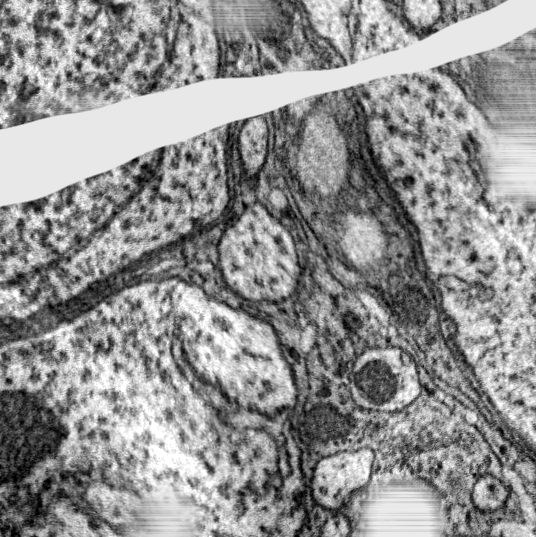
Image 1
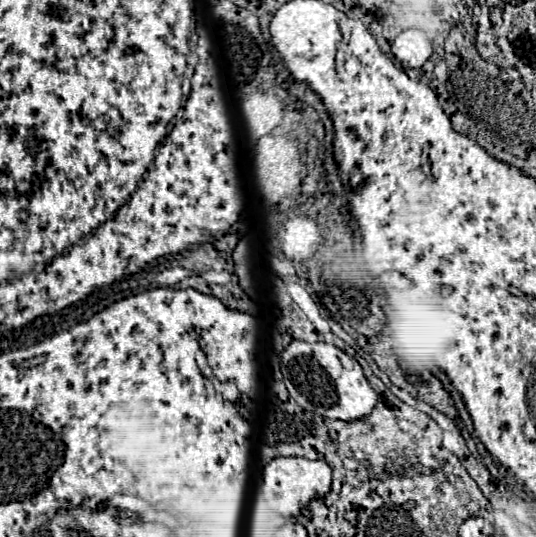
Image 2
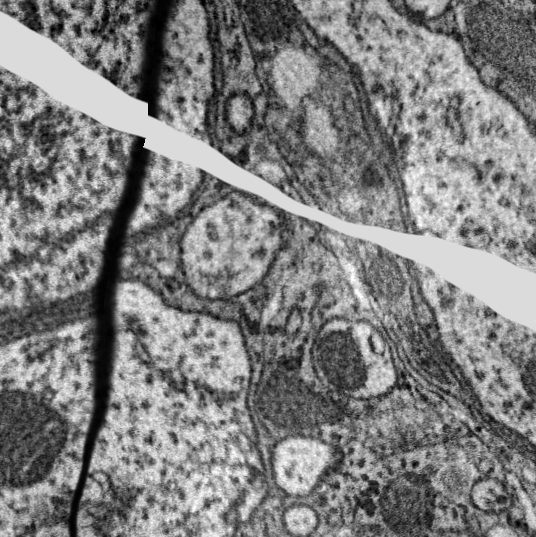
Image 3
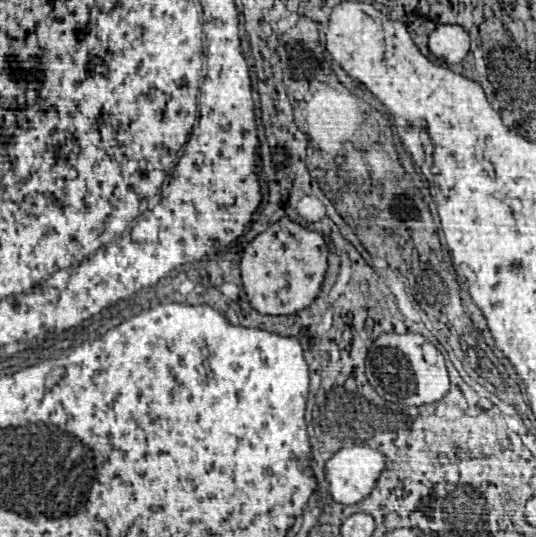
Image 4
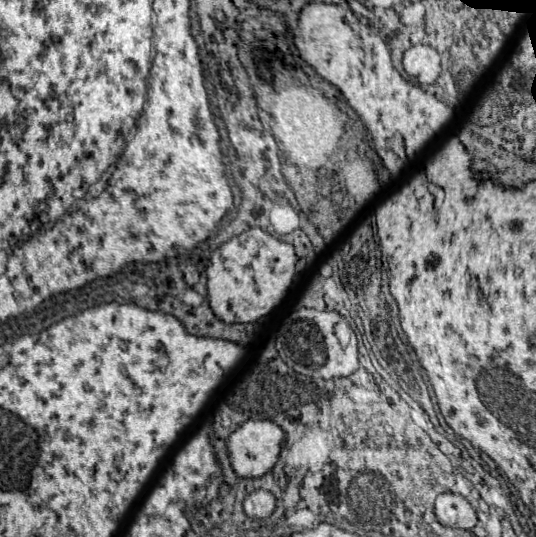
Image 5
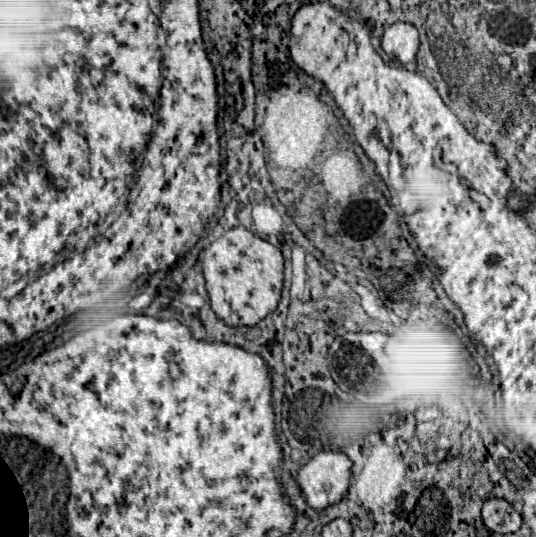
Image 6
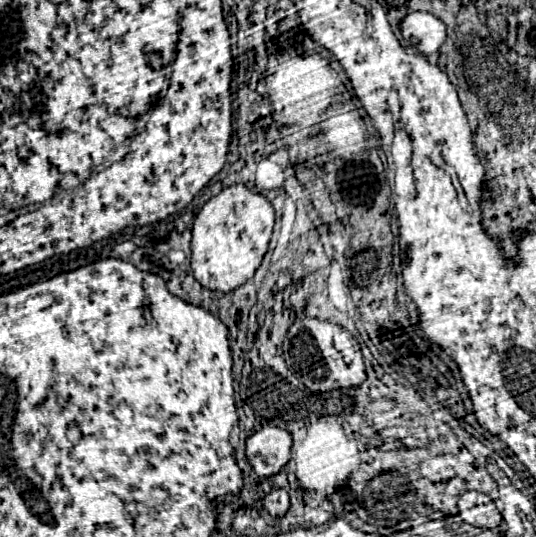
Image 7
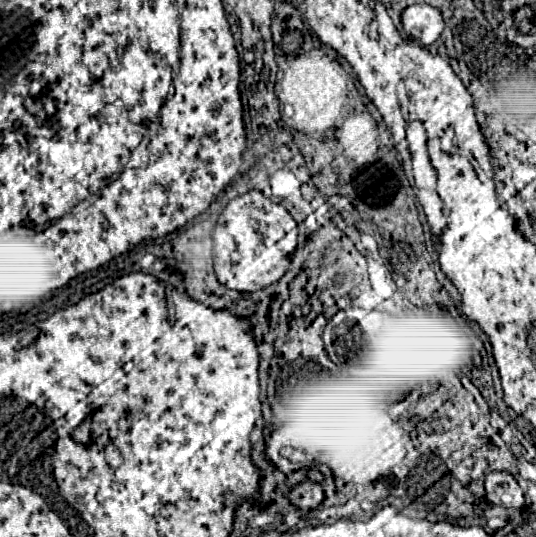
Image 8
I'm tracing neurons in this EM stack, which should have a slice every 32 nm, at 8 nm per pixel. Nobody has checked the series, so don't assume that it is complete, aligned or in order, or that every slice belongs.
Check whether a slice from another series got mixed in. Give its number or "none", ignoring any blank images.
none

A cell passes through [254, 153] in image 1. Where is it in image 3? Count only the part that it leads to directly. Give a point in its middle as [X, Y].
[241, 111]

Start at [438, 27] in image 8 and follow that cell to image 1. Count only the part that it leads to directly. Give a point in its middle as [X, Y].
[423, 9]

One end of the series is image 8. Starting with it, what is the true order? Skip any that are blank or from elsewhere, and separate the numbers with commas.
8, 7, 6, 5, 4, 3, 2, 1

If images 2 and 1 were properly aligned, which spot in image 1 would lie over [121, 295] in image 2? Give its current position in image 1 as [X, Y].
[115, 289]

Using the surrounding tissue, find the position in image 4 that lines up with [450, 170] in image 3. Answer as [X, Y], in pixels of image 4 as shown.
[484, 204]

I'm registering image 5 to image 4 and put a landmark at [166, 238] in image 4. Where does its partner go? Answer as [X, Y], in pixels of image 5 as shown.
[114, 230]

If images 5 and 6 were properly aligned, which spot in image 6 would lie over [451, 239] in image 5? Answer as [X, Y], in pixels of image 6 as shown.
[508, 239]

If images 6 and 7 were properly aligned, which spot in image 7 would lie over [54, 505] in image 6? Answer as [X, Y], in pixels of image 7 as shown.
[0, 426]

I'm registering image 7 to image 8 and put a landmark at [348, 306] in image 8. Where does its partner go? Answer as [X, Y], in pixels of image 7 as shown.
[304, 315]

